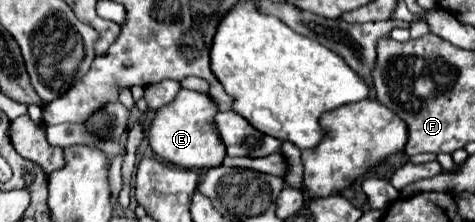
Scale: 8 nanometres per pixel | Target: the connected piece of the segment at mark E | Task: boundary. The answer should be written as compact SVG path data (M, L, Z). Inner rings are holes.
M179 90L173 102L155 112L149 128L145 130L145 138L149 140L153 152L167 164L183 168L213 168L225 158L225 146L213 128L215 112L217 108L207 94Z

